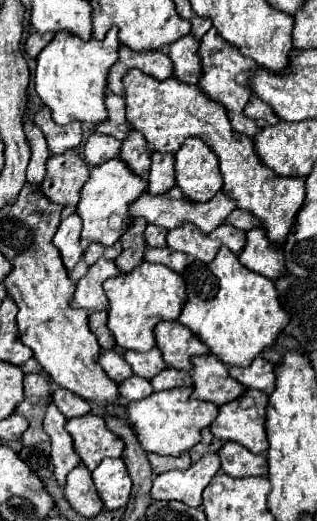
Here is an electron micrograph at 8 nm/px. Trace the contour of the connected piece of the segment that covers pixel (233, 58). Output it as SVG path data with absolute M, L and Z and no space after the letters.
M214 27L202 37L200 55L202 55L204 73L202 73L202 79L200 79L198 87L200 87L210 99L214 99L214 101L218 101L218 103L222 103L222 105L226 107L228 117L230 117L230 123L232 123L232 127L234 127L236 133L254 137L254 135L260 131L260 127L258 127L252 119L248 119L248 117L244 115L244 107L246 107L252 91L250 91L250 87L246 87L246 83L236 83L236 75L242 73L242 71L258 71L260 65L252 63L250 57L242 57L240 51L238 51L234 45L230 45L226 39L222 39Z

